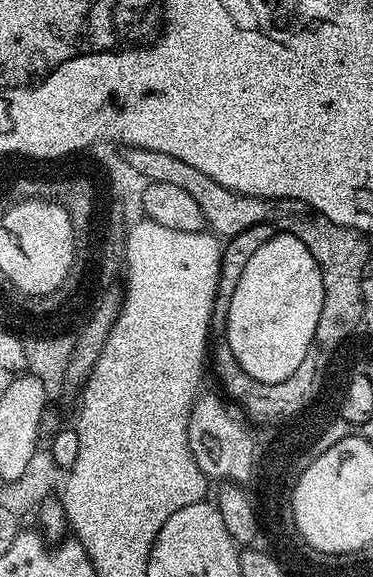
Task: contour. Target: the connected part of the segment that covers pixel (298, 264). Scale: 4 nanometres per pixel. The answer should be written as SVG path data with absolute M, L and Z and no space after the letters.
M277 231L246 262L246 270L242 270L238 286L234 286L234 298L230 298L226 334L238 366L250 378L263 384L290 378L312 335L322 282L320 263L305 243L288 232Z

